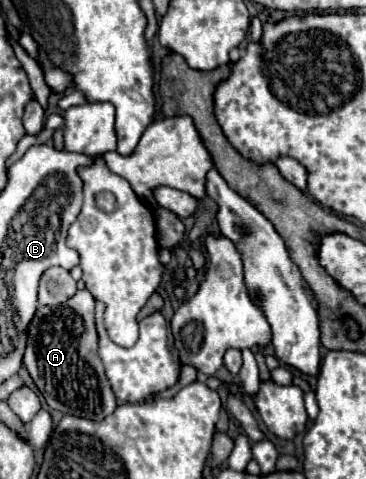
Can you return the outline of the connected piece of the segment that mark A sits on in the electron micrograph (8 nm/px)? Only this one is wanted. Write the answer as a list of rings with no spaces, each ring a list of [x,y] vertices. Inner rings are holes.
[[[82,289],[60,307],[38,307],[28,327],[24,365],[52,409],[92,421],[104,421],[118,405],[98,357],[94,303],[94,297]]]

